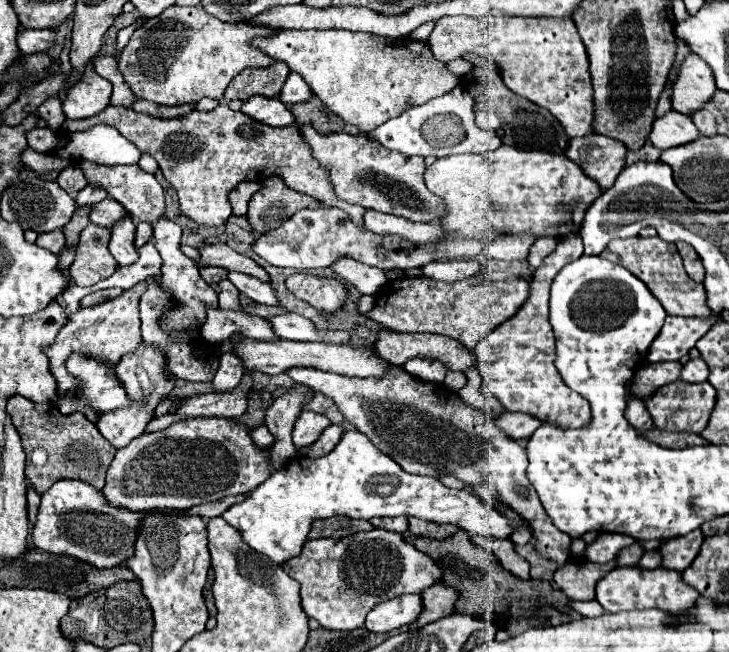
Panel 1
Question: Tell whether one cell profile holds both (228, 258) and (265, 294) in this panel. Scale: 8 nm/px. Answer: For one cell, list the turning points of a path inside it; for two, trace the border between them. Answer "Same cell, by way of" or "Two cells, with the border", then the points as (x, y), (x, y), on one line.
Two cells, with the border (229, 271), (244, 273), (245, 275), (256, 277), (258, 280), (264, 281), (265, 283), (270, 283)

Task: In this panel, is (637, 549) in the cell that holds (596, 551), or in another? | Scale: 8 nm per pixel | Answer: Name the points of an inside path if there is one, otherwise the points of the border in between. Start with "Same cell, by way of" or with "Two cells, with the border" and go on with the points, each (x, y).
Two cells, with the border (616, 563), (616, 560), (618, 559), (618, 554), (625, 547), (630, 547), (633, 543), (636, 542)

